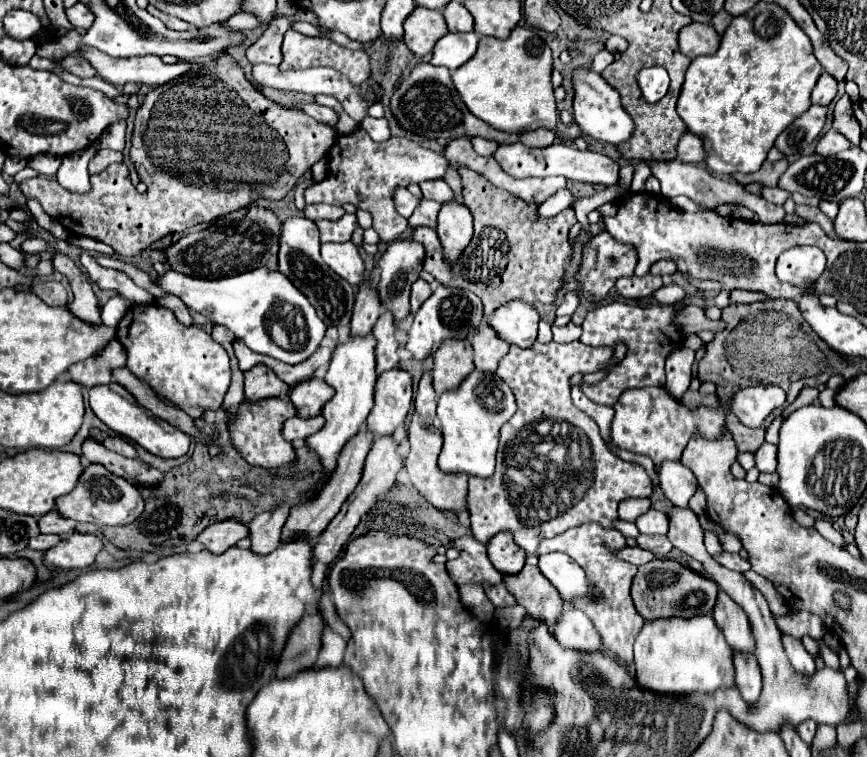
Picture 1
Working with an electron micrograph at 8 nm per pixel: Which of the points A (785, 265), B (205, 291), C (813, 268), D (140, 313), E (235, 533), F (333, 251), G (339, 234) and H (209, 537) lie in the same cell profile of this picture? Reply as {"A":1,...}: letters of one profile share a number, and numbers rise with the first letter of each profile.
{"A":1,"B":2,"C":1,"D":3,"E":4,"F":5,"G":6,"H":4}

